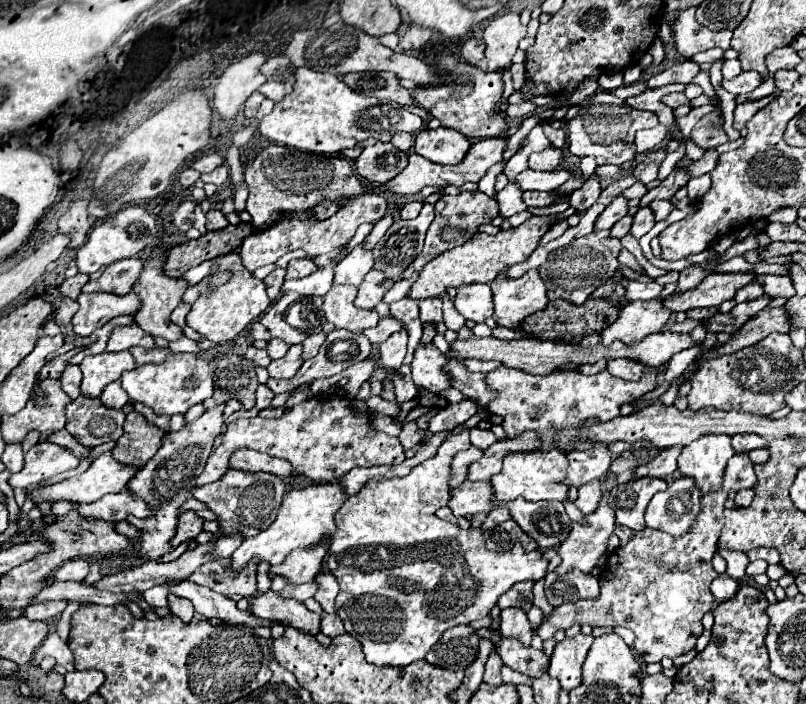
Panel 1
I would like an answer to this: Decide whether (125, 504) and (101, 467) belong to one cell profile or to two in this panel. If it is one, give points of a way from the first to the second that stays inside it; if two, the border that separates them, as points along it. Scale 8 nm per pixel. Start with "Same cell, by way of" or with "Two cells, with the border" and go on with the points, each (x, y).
Two cells, with the border (52, 504), (64, 500), (89, 504), (98, 501), (105, 495), (117, 494), (126, 490)

